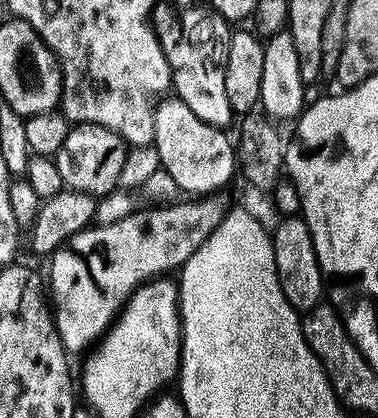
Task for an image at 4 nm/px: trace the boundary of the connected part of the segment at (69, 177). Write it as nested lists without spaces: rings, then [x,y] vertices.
[[[74,124],[68,138],[64,138],[64,146],[53,156],[60,170],[63,185],[69,191],[83,192],[95,198],[106,196],[119,187],[118,179],[124,167],[128,145],[120,134],[108,130],[99,124]]]

